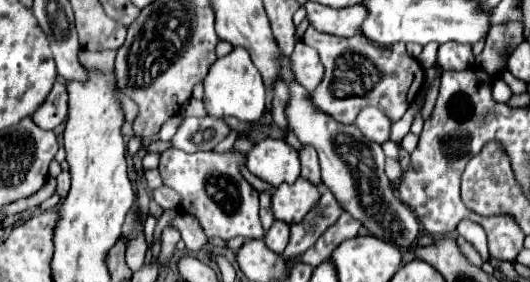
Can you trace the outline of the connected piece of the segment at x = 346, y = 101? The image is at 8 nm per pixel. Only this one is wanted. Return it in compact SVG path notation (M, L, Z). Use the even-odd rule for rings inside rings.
M307 27L303 41L319 51L321 63L325 65L325 79L313 91L313 99L321 111L331 115L339 123L353 123L355 115L367 107L379 107L393 123L399 121L407 107L415 101L417 91L423 89L425 71L417 59L413 59L405 43L395 43L391 47L381 47L379 43L359 43L359 37L335 37L319 33ZM347 53L347 57L343 57Z

